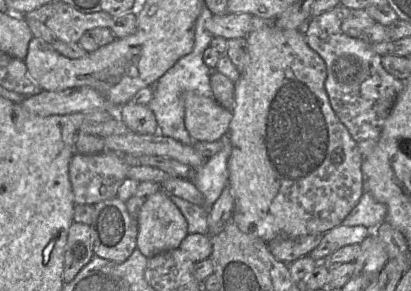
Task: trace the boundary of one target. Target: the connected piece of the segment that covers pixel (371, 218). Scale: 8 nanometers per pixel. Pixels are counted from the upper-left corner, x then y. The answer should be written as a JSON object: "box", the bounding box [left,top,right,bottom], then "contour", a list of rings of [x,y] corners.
{"box":[343,191,387,231],"contour":[[[365,191],[357,205],[343,220],[343,226],[364,226],[373,231],[385,221],[387,206],[377,201],[371,193]]]}

